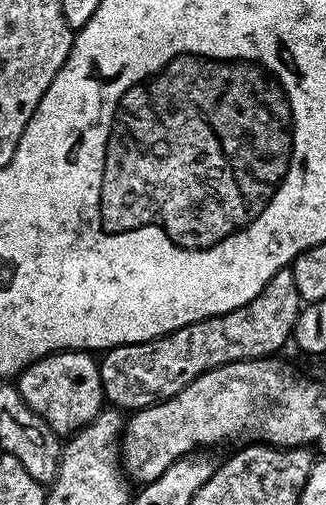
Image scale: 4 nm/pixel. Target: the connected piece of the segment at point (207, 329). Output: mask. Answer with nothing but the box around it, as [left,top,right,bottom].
[98,269,301,413]

